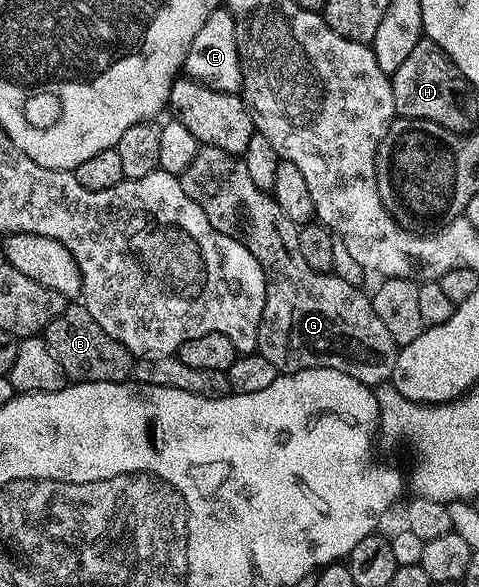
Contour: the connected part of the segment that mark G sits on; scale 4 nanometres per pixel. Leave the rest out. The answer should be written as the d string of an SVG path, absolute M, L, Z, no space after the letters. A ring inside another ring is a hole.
M201 145L196 151L194 160L190 160L190 164L185 168L183 174L179 175L179 180L186 196L190 196L190 200L194 200L194 204L198 204L198 208L202 208L202 212L206 212L206 220L210 220L213 228L234 240L238 240L248 249L250 256L254 256L254 260L258 260L258 264L262 264L262 272L266 280L266 304L262 308L262 320L258 324L256 348L259 354L266 356L266 360L270 360L270 364L276 366L277 371L291 372L294 370L309 370L310 368L334 368L338 372L346 372L346 376L354 376L354 380L362 380L362 384L373 388L387 383L391 379L388 377L396 370L398 347L394 336L390 336L390 332L386 332L382 320L378 320L378 312L374 312L371 297L367 293L363 294L363 289L360 286L342 280L335 272L319 274L314 268L310 268L310 264L306 264L306 259L302 256L302 248L298 248L300 232L297 223L292 222L290 216L286 216L286 212L282 212L282 208L278 208L275 198L269 191L258 188L258 184L254 184L250 172L246 172L243 157L226 152L217 146Z

